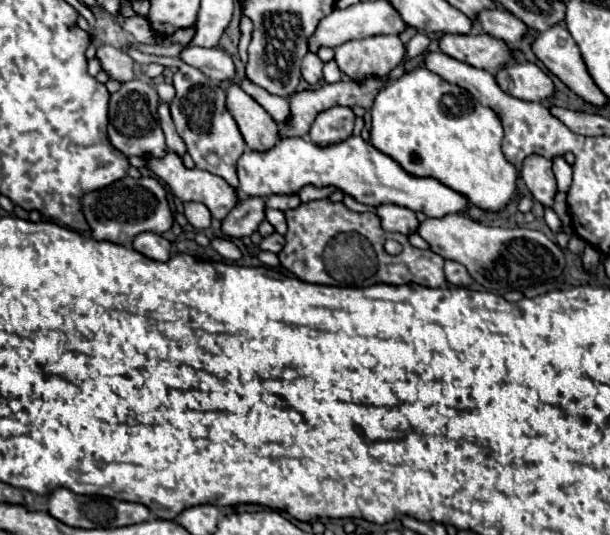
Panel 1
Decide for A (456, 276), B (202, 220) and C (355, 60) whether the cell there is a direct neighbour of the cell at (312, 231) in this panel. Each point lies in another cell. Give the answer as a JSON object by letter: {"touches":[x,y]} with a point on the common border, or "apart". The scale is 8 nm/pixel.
{"A":{"touches":[443,272]},"B":"apart","C":"apart"}

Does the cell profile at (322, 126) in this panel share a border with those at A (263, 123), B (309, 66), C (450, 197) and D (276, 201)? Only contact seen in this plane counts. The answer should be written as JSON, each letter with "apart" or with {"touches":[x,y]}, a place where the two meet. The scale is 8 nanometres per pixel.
{"A":"apart","B":"apart","C":{"touches":[329,143]},"D":"apart"}

